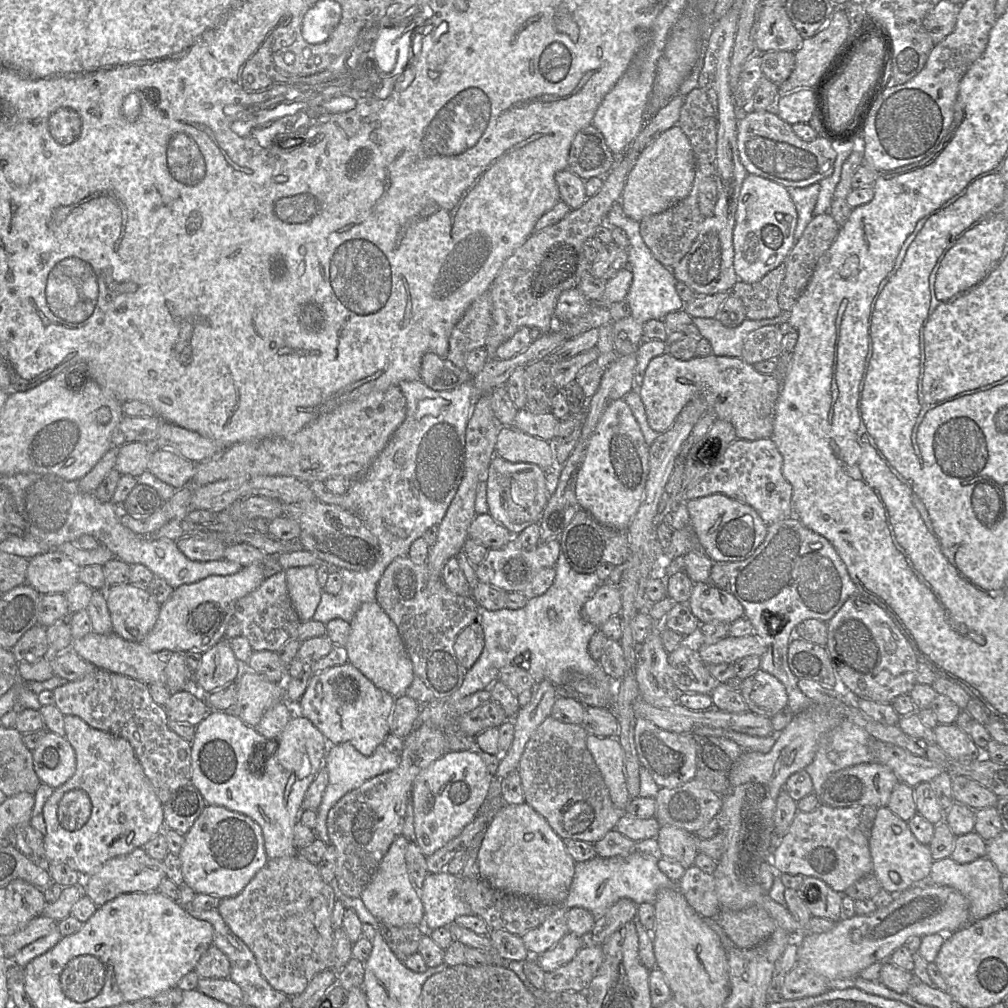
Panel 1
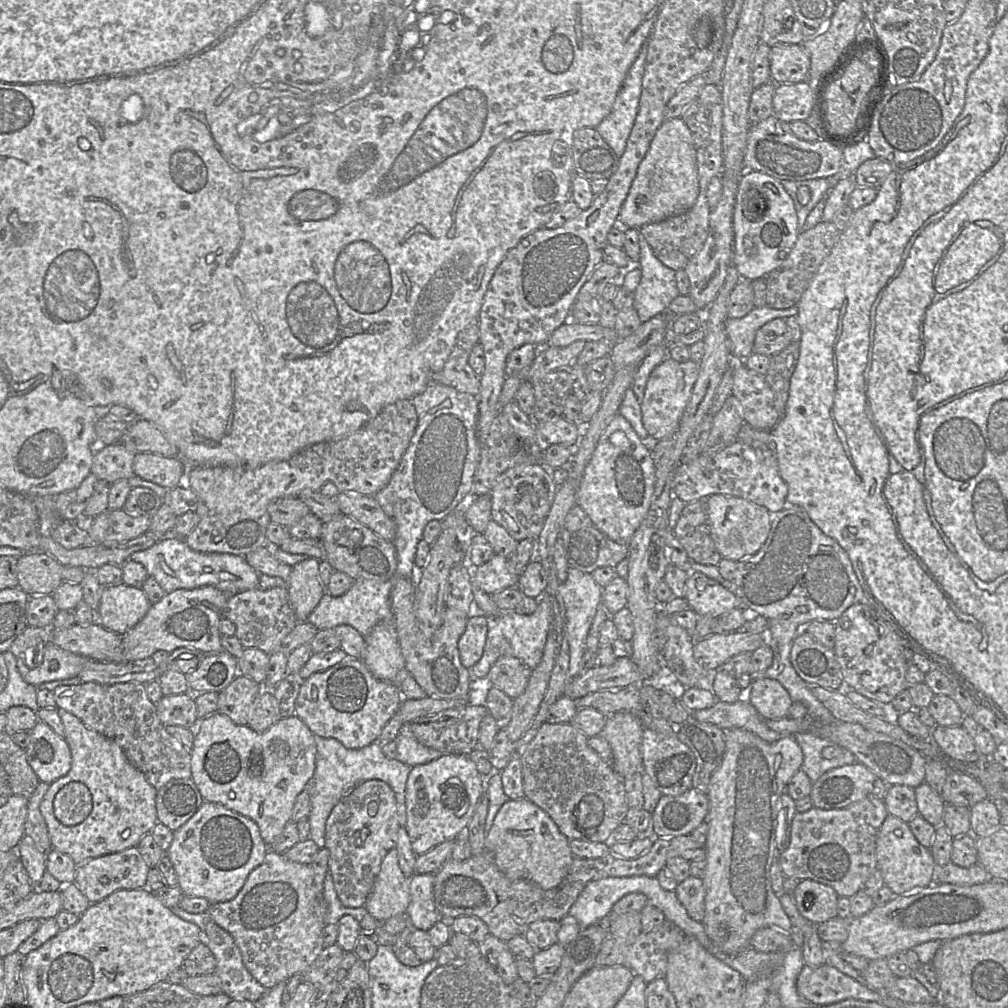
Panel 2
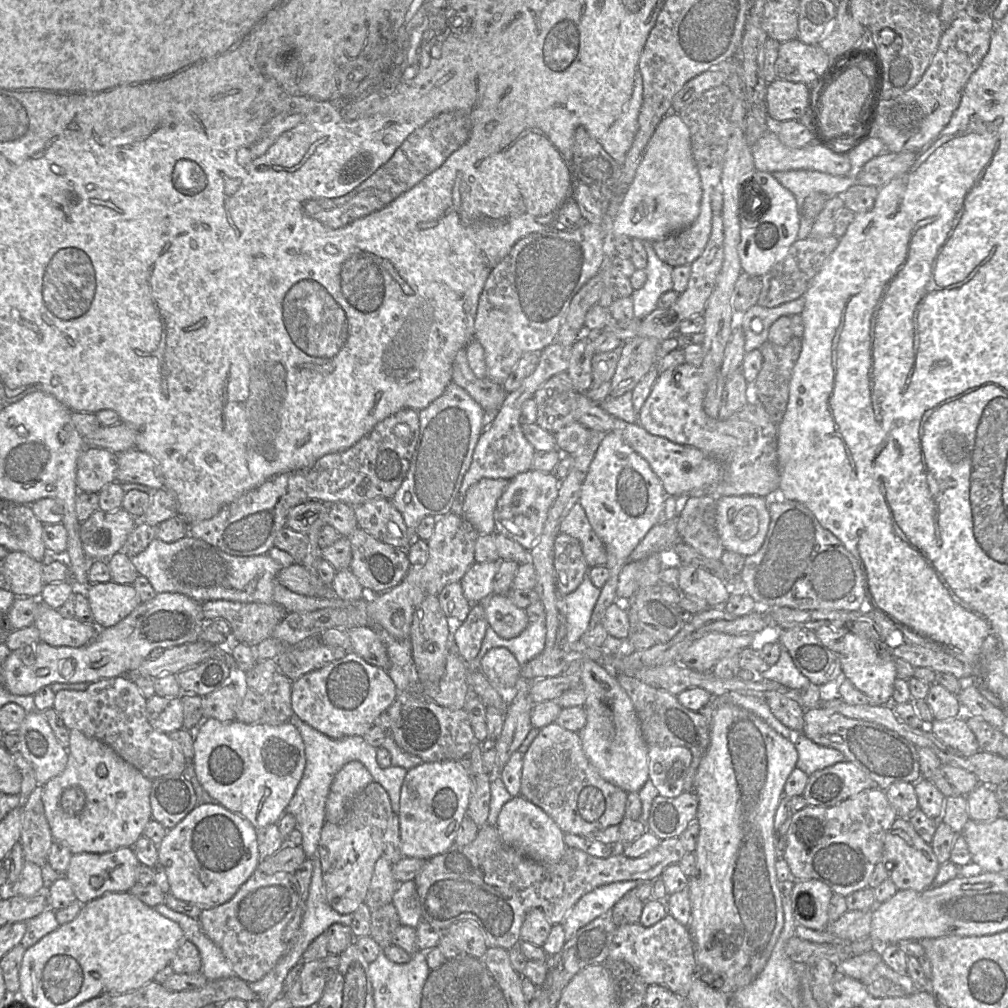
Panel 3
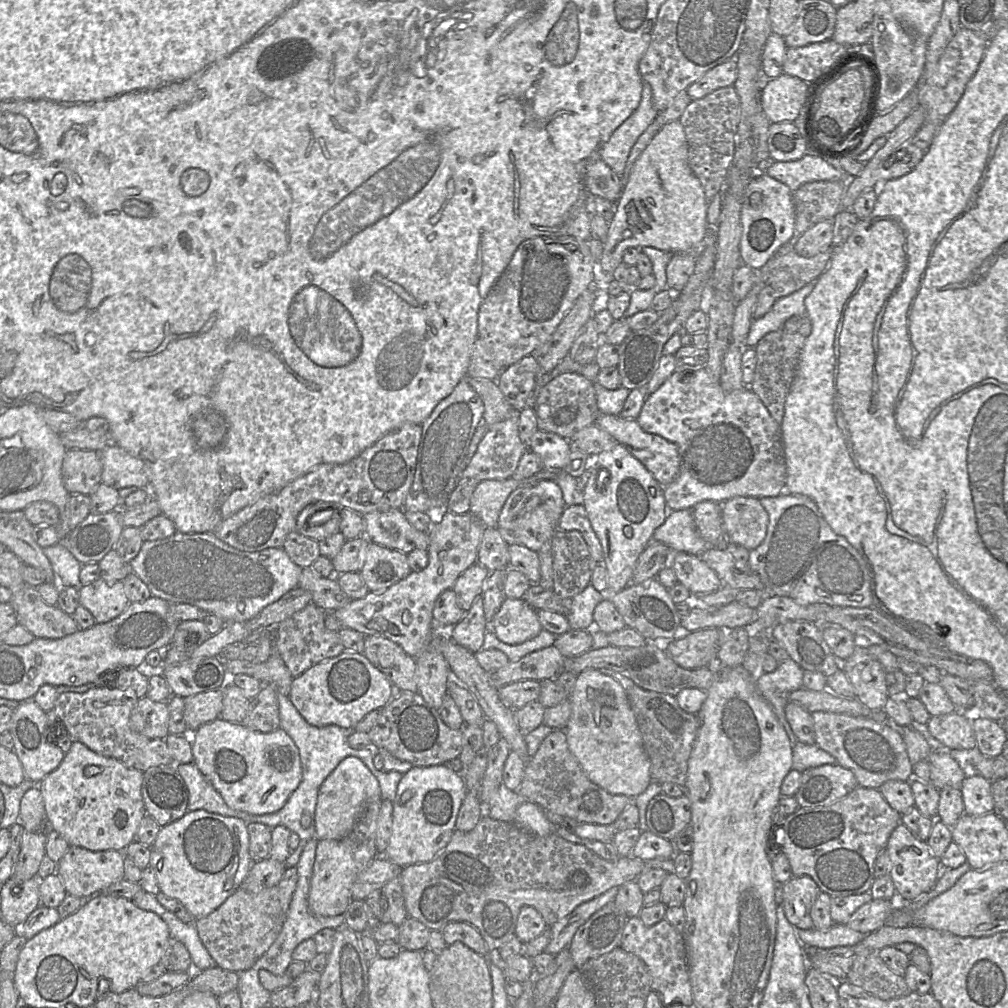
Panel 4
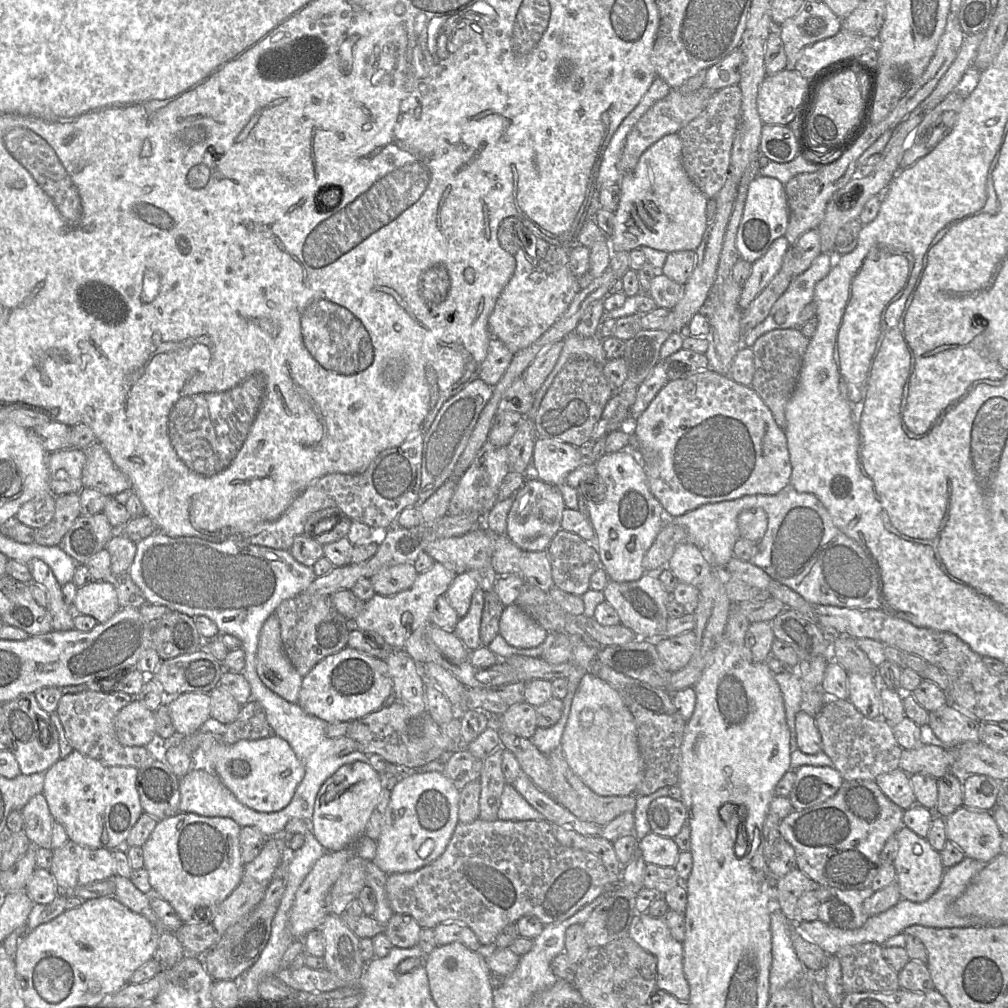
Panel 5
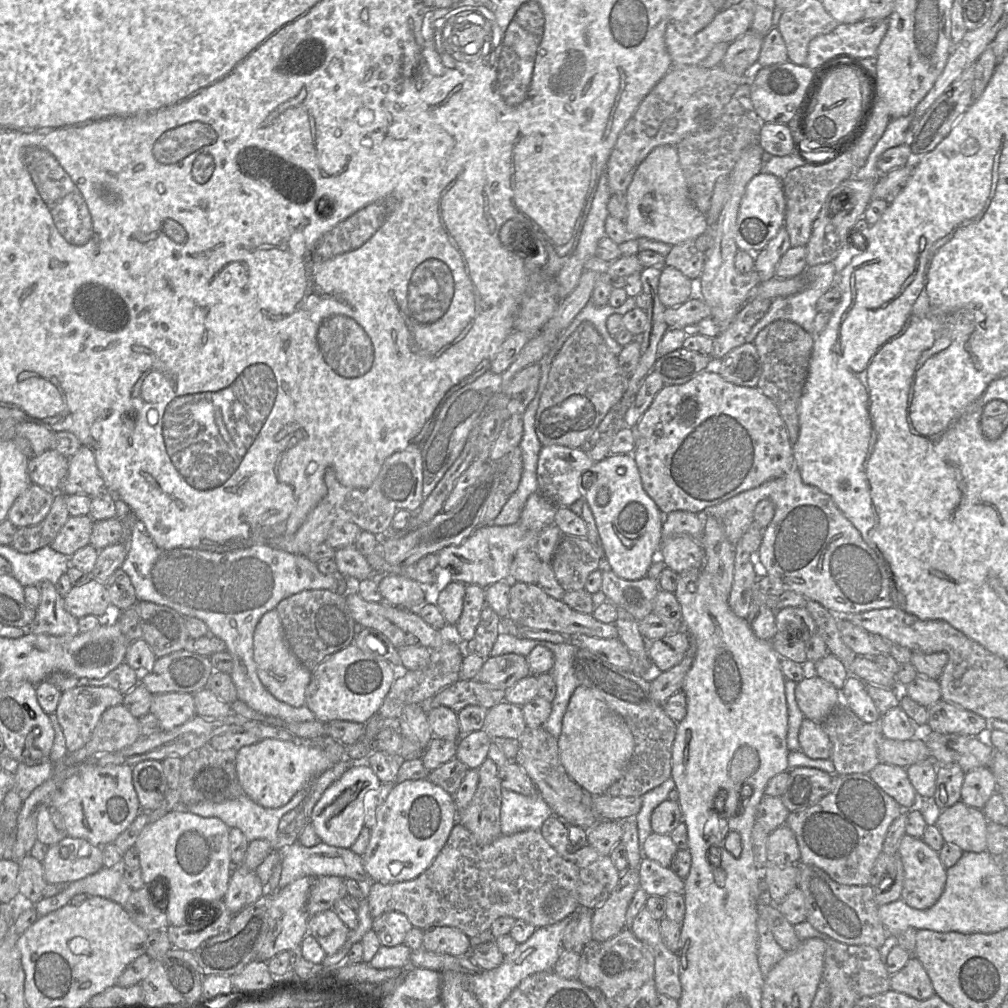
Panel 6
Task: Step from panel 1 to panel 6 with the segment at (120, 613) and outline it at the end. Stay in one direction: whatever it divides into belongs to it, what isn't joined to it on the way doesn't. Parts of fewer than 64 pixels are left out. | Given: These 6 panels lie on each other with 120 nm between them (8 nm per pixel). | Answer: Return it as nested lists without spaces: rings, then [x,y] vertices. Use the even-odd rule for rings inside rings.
[[[92,578],[84,585],[72,587],[64,596],[65,609],[77,619],[87,615],[101,617],[110,604],[106,586]]]

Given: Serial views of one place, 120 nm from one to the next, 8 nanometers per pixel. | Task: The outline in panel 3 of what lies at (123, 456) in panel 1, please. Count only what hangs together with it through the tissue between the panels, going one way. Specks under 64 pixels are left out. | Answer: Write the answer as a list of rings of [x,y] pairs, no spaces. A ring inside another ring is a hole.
[[[86,447],[77,461],[76,484],[78,491],[99,493],[104,486],[116,481],[117,469],[116,453],[104,448]]]

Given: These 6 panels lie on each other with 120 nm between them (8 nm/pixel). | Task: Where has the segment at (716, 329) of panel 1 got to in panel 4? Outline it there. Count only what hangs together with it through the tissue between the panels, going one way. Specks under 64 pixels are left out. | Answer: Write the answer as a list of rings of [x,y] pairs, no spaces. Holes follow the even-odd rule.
[[[813,280],[792,294],[779,298],[764,316],[752,320],[744,347],[755,348],[766,334],[782,329],[790,317],[806,315],[804,300],[816,282],[817,280]]]

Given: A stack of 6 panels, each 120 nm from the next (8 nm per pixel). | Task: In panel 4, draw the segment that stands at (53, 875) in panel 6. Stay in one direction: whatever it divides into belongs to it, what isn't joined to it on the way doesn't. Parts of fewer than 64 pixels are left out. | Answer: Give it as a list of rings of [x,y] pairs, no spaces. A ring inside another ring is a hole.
[[[69,846],[57,863],[57,874],[62,880],[66,893],[80,899],[88,899],[104,888],[124,879],[125,851],[90,851],[78,846]]]

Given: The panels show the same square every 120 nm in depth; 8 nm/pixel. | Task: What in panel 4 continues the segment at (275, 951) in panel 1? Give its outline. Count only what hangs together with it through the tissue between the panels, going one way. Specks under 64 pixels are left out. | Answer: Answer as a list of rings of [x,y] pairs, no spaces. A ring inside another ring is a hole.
[[[278,886],[265,888],[258,893],[248,892],[240,887],[208,916],[196,919],[194,926],[216,966],[239,973],[255,964],[257,947],[280,918]]]

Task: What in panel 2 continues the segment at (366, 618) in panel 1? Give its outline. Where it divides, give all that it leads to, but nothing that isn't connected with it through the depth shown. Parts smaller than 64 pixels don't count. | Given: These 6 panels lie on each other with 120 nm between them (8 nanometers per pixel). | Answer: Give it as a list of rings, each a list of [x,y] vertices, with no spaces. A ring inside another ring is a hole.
[[[381,622],[365,637],[366,648],[363,663],[378,679],[398,685],[409,672],[406,670],[396,627],[393,624]]]

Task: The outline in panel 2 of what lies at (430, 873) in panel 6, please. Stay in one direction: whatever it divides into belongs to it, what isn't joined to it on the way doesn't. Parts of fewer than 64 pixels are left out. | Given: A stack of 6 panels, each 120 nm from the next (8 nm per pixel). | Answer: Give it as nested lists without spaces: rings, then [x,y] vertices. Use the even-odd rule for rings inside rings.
[[[690,835],[654,838],[651,848],[638,858],[624,859],[608,853],[594,859],[573,858],[572,865],[555,888],[544,890],[528,880],[512,880],[502,873],[489,853],[472,855],[464,861],[449,859],[435,873],[434,902],[443,918],[460,916],[476,917],[488,927],[489,933],[503,942],[515,936],[524,936],[533,922],[540,920],[561,921],[568,915],[584,887],[591,881],[608,877],[648,876],[656,877],[670,857],[682,857],[687,861],[705,860],[705,846],[694,841]]]

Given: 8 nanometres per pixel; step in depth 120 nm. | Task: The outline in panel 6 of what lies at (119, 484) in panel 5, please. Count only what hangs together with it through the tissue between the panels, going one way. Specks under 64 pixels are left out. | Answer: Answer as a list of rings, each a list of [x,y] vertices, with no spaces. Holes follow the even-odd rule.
[[[81,445],[80,449],[69,458],[67,475],[59,492],[65,495],[85,494],[93,497],[106,490],[93,451]]]

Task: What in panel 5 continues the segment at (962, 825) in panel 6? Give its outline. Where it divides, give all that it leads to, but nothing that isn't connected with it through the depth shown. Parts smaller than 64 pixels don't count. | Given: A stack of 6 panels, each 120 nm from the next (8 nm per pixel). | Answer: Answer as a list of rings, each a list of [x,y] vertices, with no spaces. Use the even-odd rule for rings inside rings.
[[[961,806],[945,817],[947,839],[966,857],[988,863],[1001,853],[1001,833],[991,811]]]

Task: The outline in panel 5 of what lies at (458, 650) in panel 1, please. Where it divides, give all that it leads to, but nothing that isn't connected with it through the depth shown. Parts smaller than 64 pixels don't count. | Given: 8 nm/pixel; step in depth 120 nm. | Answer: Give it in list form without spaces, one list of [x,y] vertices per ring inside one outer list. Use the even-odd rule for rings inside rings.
[[[485,585],[479,586],[472,595],[468,613],[456,623],[453,632],[467,650],[473,651],[482,645],[480,627],[485,600]]]

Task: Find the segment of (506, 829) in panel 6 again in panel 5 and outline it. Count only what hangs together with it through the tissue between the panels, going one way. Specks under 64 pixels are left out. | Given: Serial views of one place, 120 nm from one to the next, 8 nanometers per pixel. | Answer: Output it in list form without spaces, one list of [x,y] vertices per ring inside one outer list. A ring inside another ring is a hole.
[[[507,783],[503,788],[497,817],[503,821],[545,820],[540,812],[534,809],[511,784]]]

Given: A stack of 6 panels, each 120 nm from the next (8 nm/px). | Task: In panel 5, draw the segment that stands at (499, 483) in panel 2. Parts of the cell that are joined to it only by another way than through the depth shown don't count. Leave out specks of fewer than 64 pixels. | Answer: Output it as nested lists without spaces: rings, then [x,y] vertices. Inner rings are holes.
[[[530,476],[513,495],[513,504],[507,517],[506,535],[523,551],[546,551],[554,535],[562,529],[561,522],[565,508],[566,505],[558,486],[543,482],[535,476]]]

